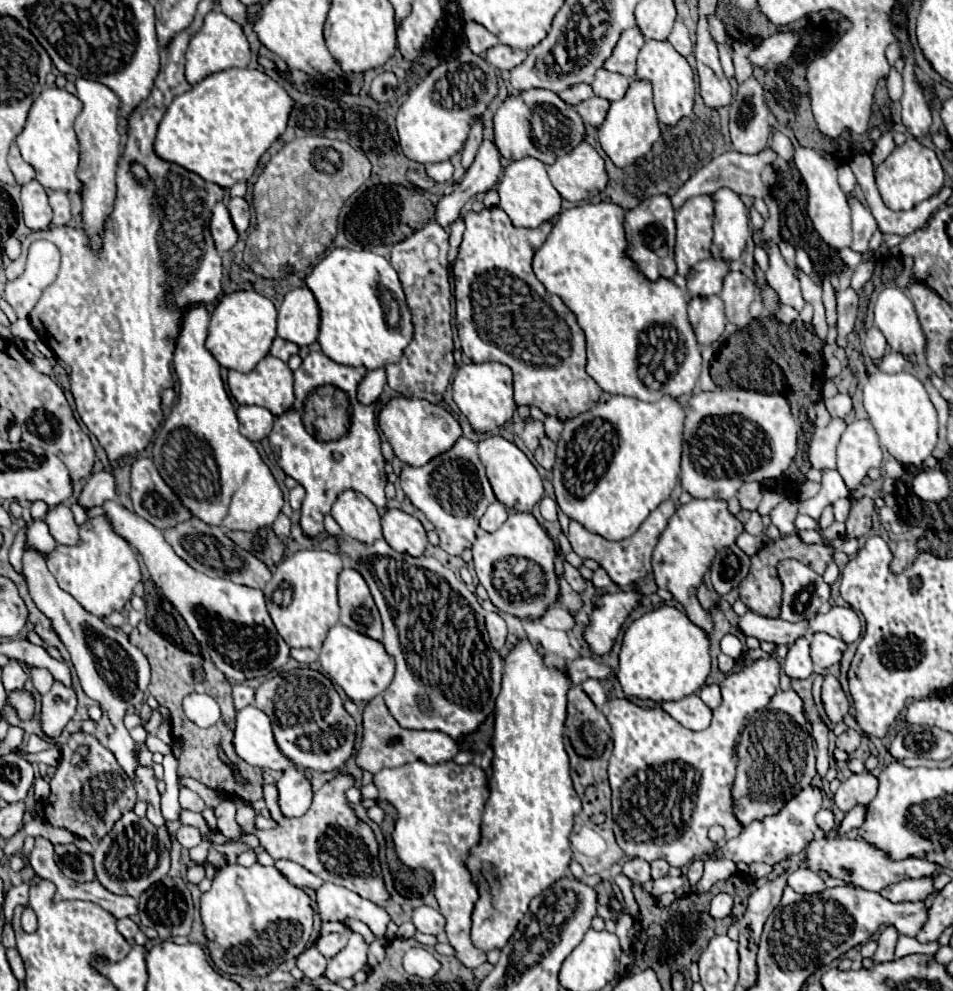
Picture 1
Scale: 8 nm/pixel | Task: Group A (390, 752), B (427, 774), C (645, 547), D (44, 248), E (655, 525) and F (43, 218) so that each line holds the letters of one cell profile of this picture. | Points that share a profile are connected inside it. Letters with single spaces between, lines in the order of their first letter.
A
B
C E
D
F

